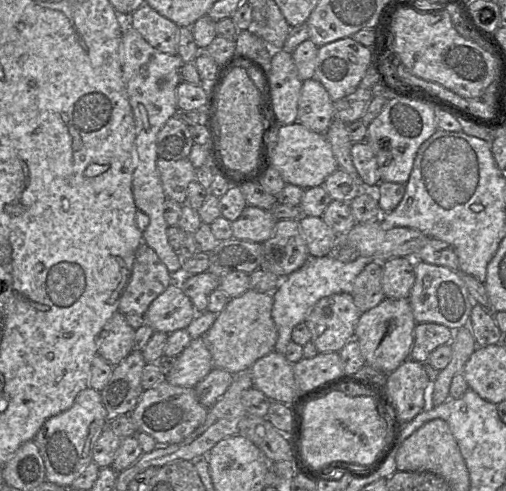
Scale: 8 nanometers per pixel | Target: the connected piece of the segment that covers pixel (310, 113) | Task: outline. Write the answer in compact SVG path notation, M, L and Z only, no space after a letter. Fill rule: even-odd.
M316 79L303 81L297 121L311 131L325 134L333 120L333 101Z

